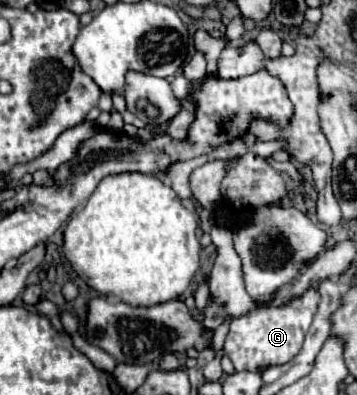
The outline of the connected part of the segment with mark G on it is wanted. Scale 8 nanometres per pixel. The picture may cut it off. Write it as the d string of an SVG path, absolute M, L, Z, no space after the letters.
M311 288L303 296L295 296L283 306L255 308L249 310L245 316L235 318L225 338L225 354L231 358L235 370L261 374L269 366L287 364L293 356L297 356L317 312L315 302L319 302L319 294L315 294L315 288Z

